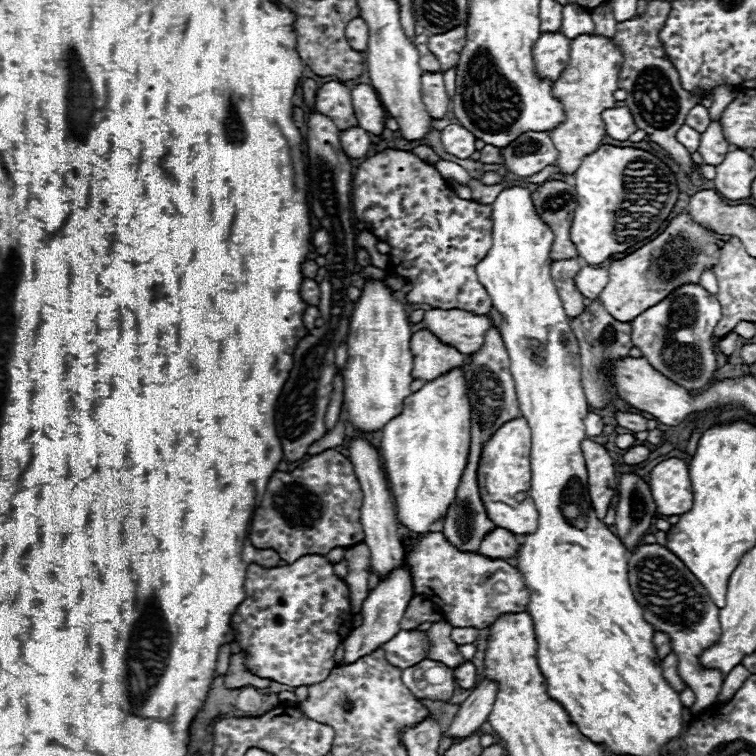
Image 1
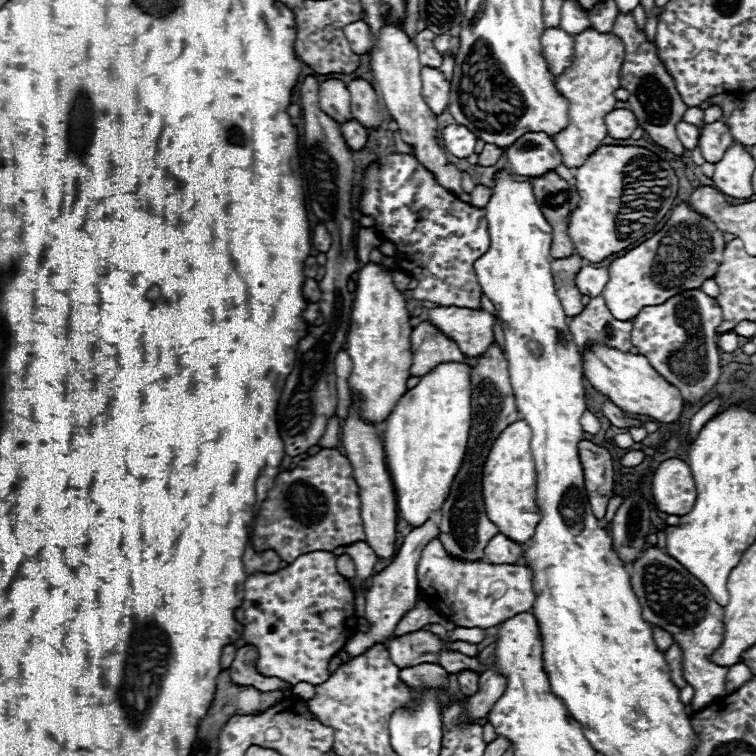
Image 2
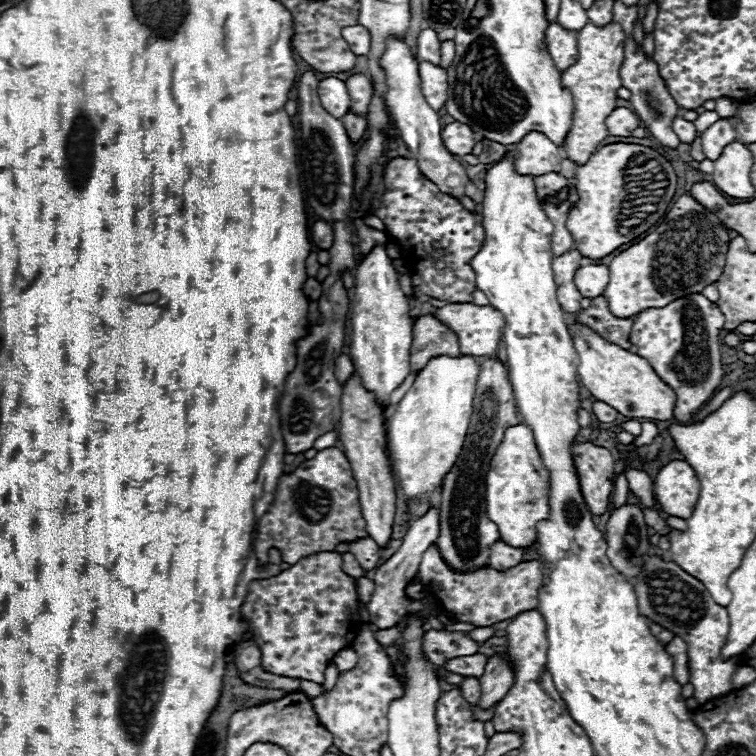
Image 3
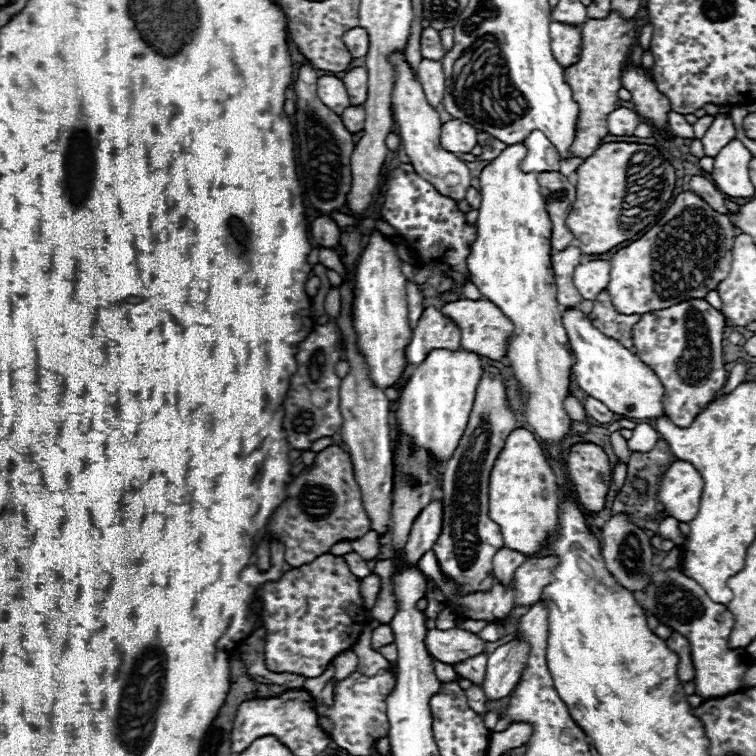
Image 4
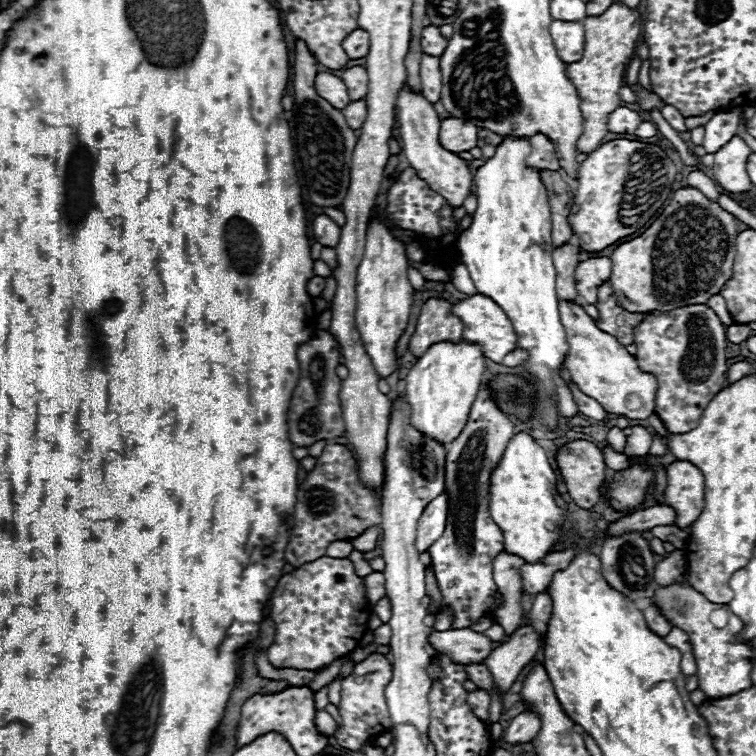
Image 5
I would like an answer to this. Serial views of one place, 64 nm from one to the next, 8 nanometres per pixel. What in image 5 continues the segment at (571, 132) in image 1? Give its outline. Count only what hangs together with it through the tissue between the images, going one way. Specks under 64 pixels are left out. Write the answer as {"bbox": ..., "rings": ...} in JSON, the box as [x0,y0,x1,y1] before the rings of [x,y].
{"bbox":[568,2,642,154],"rings":[[[612,2],[612,6],[596,18],[584,20],[586,40],[584,40],[584,56],[578,62],[568,64],[568,78],[578,90],[580,110],[584,118],[584,132],[578,138],[578,150],[590,154],[602,144],[602,138],[608,134],[606,120],[614,108],[620,106],[618,90],[624,86],[626,66],[634,56],[636,42],[642,32],[642,14],[638,8],[628,8],[622,2]]]}

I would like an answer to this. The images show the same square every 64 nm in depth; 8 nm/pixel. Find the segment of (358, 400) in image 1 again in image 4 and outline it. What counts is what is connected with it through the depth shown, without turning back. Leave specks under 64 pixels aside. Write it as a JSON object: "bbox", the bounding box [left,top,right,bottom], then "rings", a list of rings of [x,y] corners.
{"bbox":[352,230,412,388],"rings":[[[372,230],[354,274],[352,322],[358,334],[358,346],[370,366],[370,378],[380,388],[392,386],[400,378],[406,364],[404,350],[412,334],[408,326],[406,276],[400,268],[402,260],[396,256],[396,246],[380,230]]]}

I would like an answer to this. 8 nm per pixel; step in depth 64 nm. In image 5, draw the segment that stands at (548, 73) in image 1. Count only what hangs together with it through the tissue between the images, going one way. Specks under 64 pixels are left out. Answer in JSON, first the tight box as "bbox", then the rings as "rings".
{"bbox":[550,20,584,64],"rings":[[[552,20],[550,36],[556,44],[558,56],[566,64],[572,64],[582,58],[582,54],[584,54],[584,24],[580,20],[578,22]]]}

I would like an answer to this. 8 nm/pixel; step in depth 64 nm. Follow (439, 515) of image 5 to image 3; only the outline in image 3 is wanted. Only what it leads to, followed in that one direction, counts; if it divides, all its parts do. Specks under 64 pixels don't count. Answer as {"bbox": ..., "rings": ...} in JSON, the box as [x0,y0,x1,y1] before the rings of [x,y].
{"bbox":[368,508,440,630],"rings":[[[430,508],[426,512],[426,516],[416,518],[414,522],[408,522],[408,532],[404,536],[404,542],[400,546],[400,550],[386,560],[384,564],[380,564],[374,572],[374,584],[376,590],[372,594],[372,600],[368,604],[368,612],[370,612],[370,622],[376,624],[380,630],[382,628],[392,628],[396,626],[396,622],[406,614],[406,612],[419,612],[426,608],[426,604],[421,600],[408,600],[404,596],[404,586],[410,578],[414,578],[414,574],[418,572],[422,554],[426,552],[426,548],[430,548],[430,544],[434,544],[438,540],[440,534],[440,520],[438,520],[438,508]]]}

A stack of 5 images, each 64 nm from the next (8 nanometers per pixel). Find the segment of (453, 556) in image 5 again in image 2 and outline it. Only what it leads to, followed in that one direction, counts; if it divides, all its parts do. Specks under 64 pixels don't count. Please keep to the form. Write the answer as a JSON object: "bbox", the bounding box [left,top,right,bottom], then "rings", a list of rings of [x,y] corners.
{"bbox":[440,344,520,560],"rings":[[[492,344],[482,356],[478,356],[472,368],[472,430],[468,434],[468,446],[458,474],[452,480],[450,494],[442,504],[442,520],[440,534],[442,546],[450,556],[458,556],[458,560],[484,560],[486,544],[498,534],[498,528],[488,520],[484,510],[482,496],[482,468],[490,454],[494,440],[502,434],[502,430],[520,420],[520,412],[516,408],[510,376],[508,376],[508,360],[498,348]]]}

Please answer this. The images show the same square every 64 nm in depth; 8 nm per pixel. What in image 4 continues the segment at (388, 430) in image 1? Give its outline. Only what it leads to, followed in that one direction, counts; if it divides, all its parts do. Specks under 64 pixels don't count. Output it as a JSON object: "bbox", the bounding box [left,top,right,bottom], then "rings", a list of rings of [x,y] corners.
{"bbox":[396,348,484,460],"rings":[[[446,348],[432,350],[408,378],[400,398],[400,408],[396,410],[398,426],[402,426],[402,430],[430,454],[448,460],[466,430],[482,372],[484,366],[476,352],[466,352],[462,348],[456,352]]]}

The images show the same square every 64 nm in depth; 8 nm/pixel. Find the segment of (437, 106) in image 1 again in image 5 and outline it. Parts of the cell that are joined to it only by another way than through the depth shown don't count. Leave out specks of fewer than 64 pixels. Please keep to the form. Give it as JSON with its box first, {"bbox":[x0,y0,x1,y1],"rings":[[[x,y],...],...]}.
{"bbox":[420,54,442,102],"rings":[[[422,54],[420,62],[420,80],[424,88],[424,98],[428,102],[438,102],[440,100],[440,90],[442,90],[442,74],[440,74],[440,62],[436,56],[426,56]]]}

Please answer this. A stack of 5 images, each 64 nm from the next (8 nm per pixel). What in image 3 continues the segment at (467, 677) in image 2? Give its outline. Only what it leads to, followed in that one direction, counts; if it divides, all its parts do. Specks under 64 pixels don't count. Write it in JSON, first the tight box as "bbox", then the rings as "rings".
{"bbox":[460,678,480,706],"rings":[[[464,678],[464,684],[460,686],[462,688],[462,694],[464,698],[472,704],[472,706],[478,706],[478,700],[480,700],[480,682],[478,678]]]}

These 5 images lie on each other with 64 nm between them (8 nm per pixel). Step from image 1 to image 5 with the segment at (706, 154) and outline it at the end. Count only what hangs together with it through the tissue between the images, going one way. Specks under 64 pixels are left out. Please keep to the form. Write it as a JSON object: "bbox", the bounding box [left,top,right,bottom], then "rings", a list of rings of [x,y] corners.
{"bbox":[704,108,740,152],"rings":[[[730,108],[724,112],[714,114],[706,124],[704,124],[704,150],[706,152],[718,152],[738,130],[740,126],[740,108]]]}

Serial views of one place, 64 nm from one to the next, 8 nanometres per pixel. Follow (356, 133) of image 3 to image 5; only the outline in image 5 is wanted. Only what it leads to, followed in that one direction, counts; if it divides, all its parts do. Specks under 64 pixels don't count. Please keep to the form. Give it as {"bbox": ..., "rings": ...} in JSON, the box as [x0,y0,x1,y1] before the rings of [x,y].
{"bbox":[342,98,368,128],"rings":[[[362,98],[362,100],[354,100],[354,102],[350,102],[344,110],[342,110],[342,114],[346,116],[346,122],[350,124],[350,128],[360,128],[362,124],[364,124],[364,120],[366,120],[366,114],[368,114],[368,108],[366,108],[366,100]]]}

